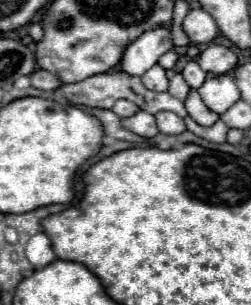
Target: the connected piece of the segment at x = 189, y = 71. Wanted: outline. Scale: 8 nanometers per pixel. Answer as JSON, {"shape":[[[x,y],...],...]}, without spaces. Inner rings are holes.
{"shape":[[[194,59],[190,63],[186,63],[186,67],[182,69],[182,75],[192,89],[198,89],[206,81],[206,73],[200,69],[200,65]]]}

